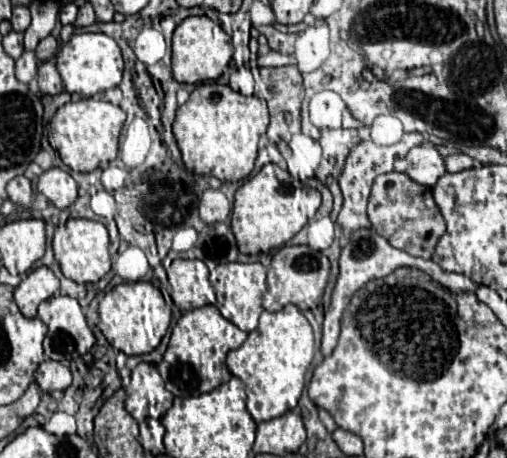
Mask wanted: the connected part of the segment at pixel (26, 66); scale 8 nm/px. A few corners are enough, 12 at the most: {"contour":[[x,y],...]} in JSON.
{"contour":[[32,50],[16,60],[16,78],[30,84],[36,78],[38,60]]}

